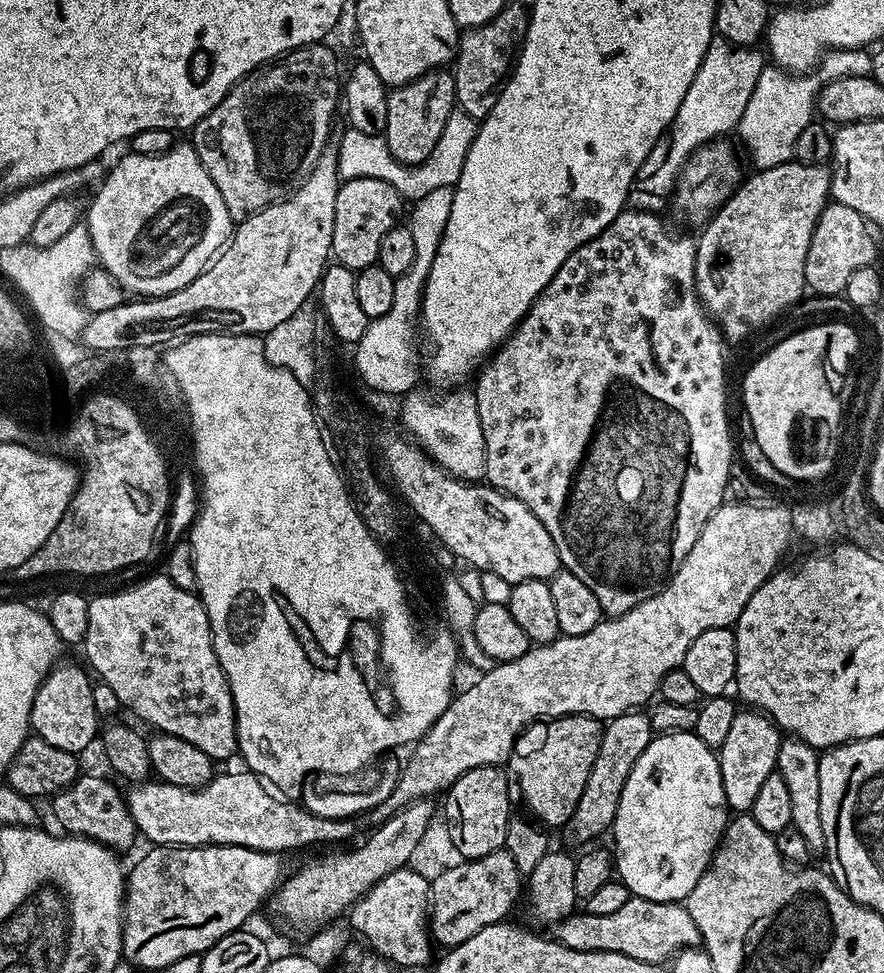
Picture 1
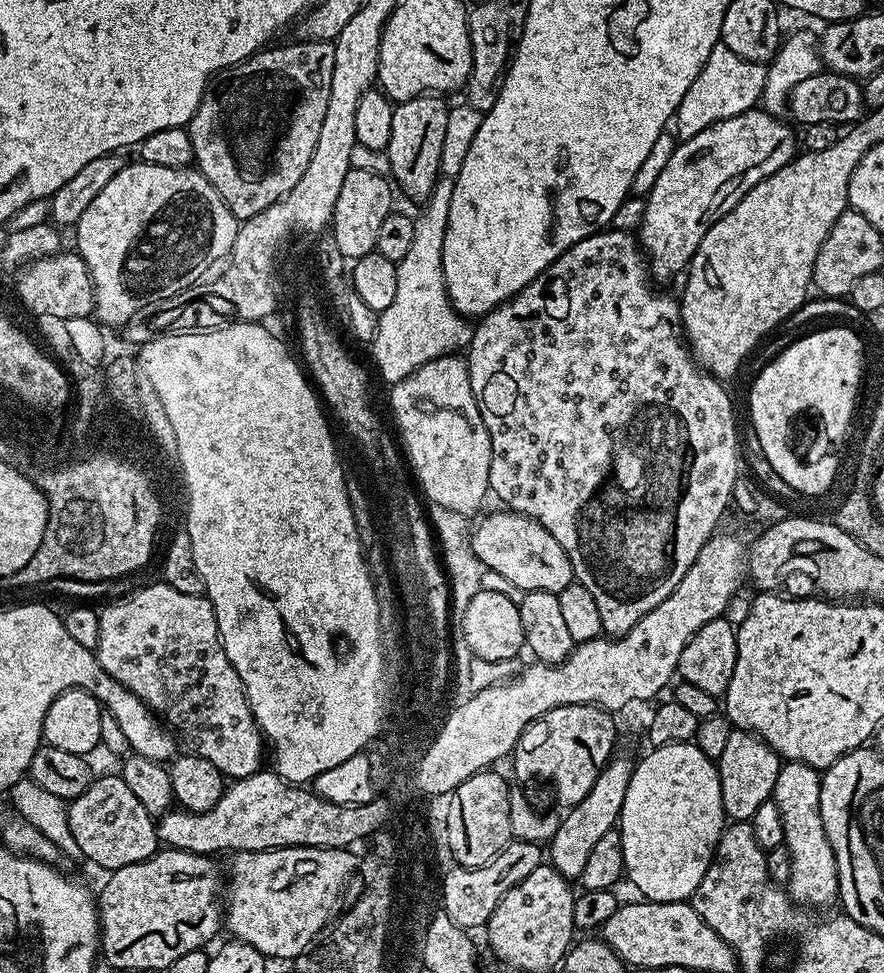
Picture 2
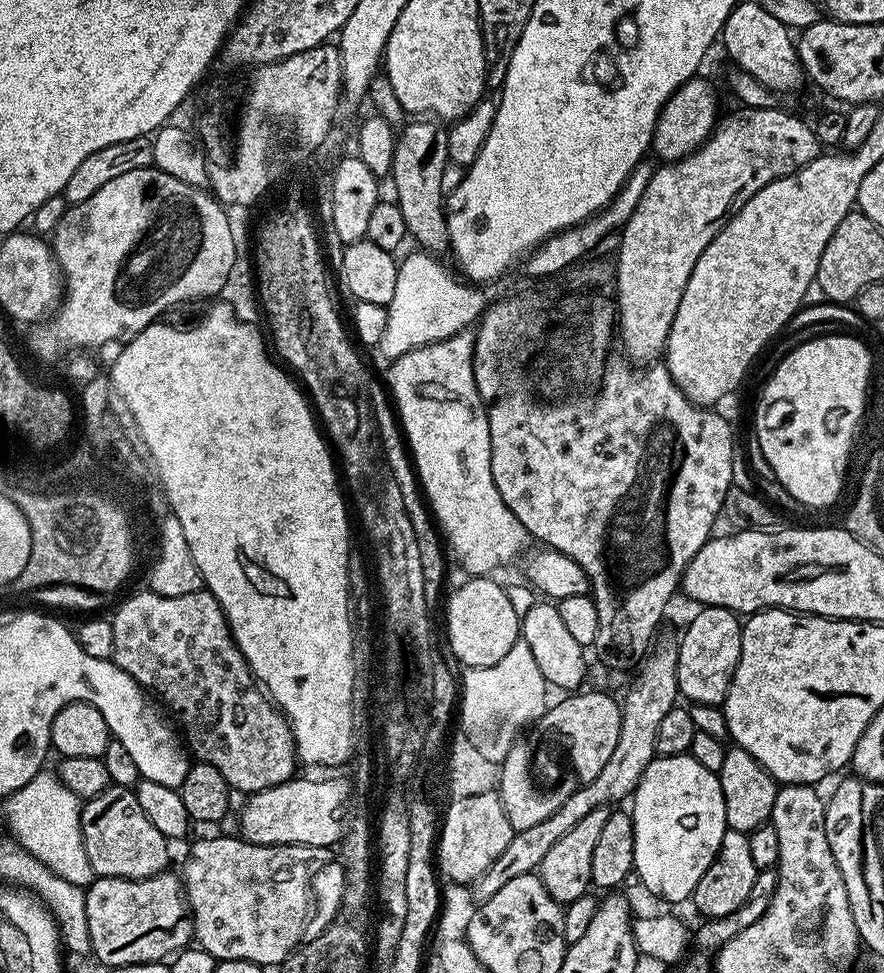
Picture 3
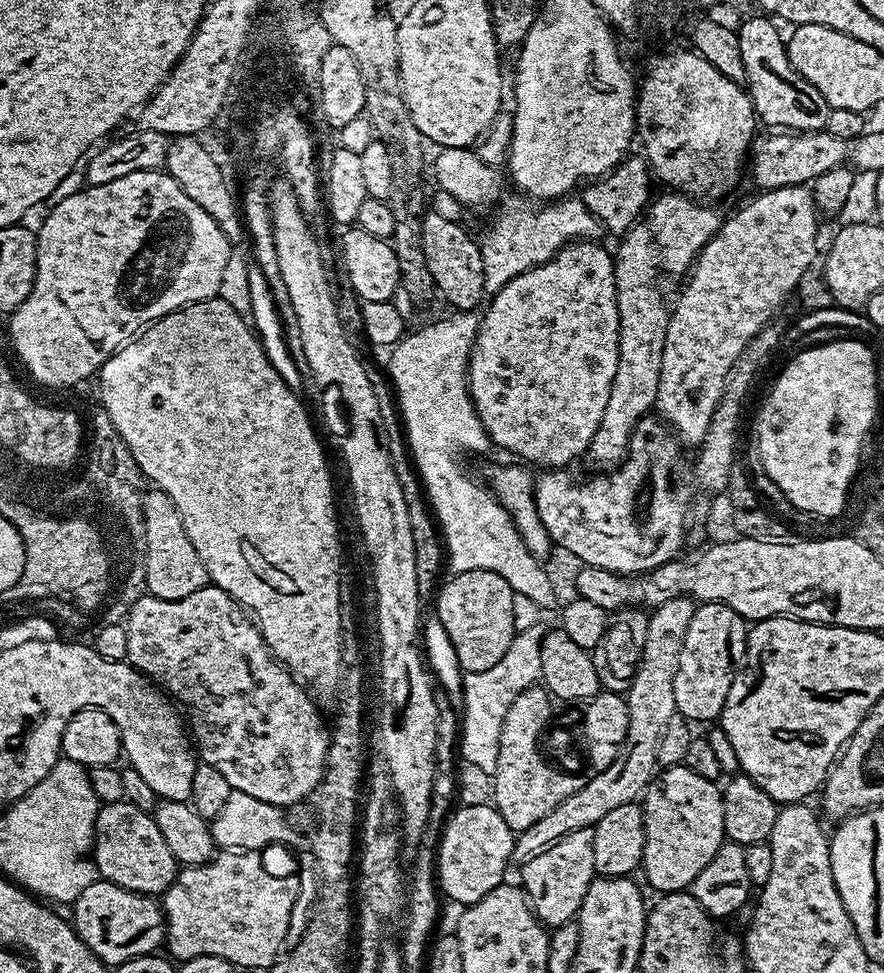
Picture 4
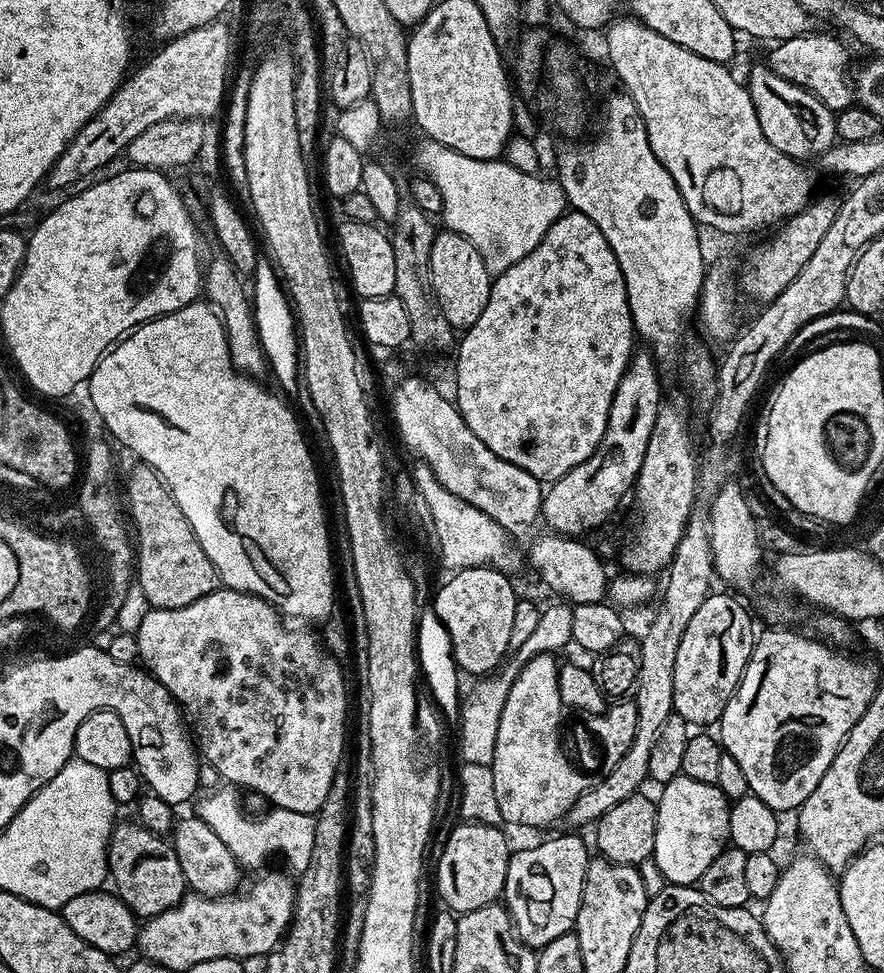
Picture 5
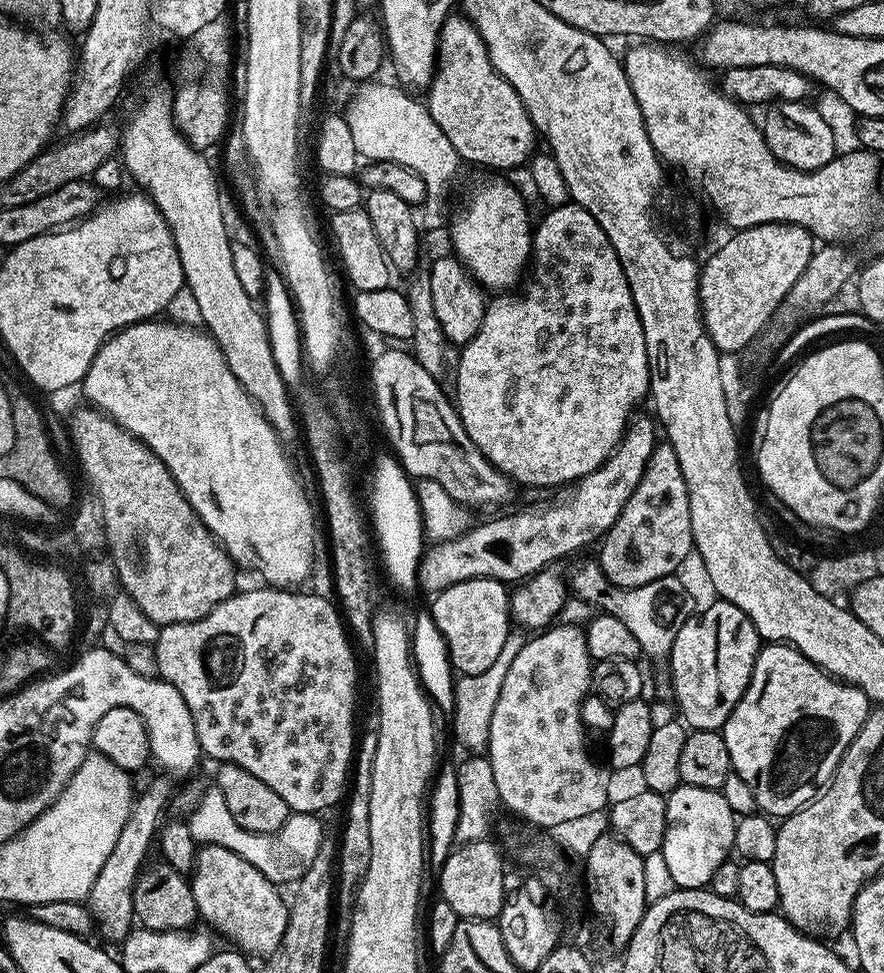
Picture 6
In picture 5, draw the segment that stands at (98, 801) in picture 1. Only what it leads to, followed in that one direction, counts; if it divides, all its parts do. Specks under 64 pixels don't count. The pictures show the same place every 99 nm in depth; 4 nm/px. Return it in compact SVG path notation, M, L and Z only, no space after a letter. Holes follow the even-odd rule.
M120 822L113 827L112 837L108 839L108 871L115 895L137 918L162 914L186 894L184 871L178 866L171 843L163 836L155 836L139 822Z

